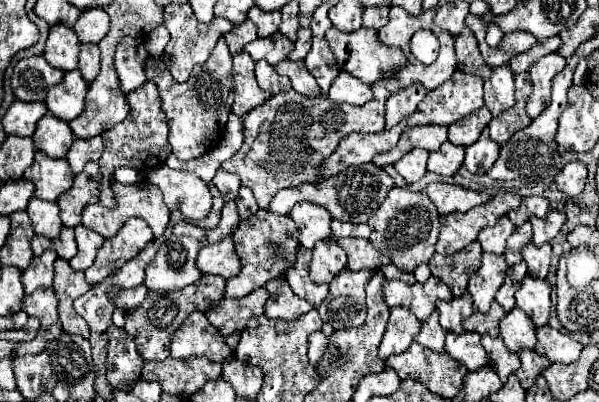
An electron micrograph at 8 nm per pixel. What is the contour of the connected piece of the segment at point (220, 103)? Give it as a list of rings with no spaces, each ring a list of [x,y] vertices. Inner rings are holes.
[[[224,39],[216,43],[210,59],[204,65],[194,67],[190,79],[184,83],[174,81],[162,59],[156,57],[146,59],[146,77],[158,85],[162,109],[170,121],[168,141],[172,145],[172,153],[180,161],[194,159],[218,145],[218,141],[224,137],[224,125],[228,121],[232,103],[232,55]]]

